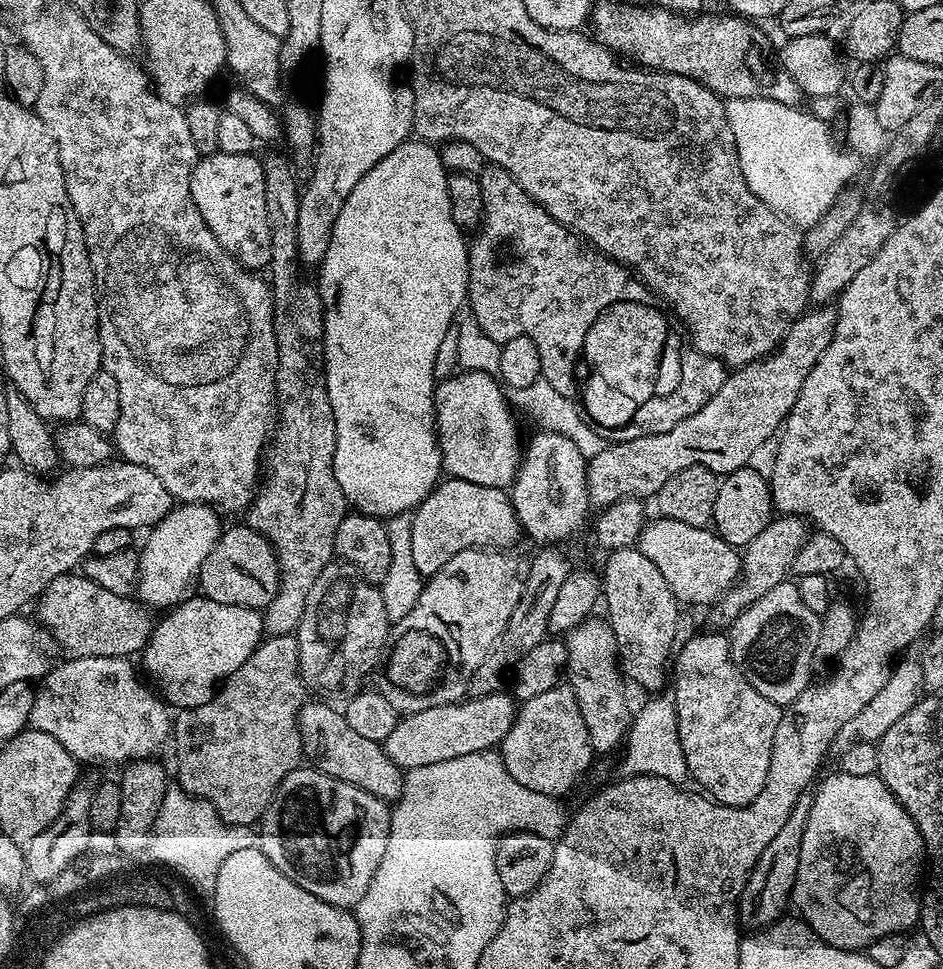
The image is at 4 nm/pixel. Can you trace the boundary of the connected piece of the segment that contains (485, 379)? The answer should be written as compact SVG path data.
M465 370L444 379L436 386L436 435L440 438L443 471L451 478L480 486L511 489L520 469L522 436L520 440L512 417L514 408L504 396L501 381L490 373Z

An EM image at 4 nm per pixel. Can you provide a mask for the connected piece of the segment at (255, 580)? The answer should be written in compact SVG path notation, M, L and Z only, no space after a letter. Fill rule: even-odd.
M240 522L233 528L225 527L207 555L206 562L202 563L198 588L207 600L222 602L226 606L263 610L280 589L280 567L276 561L276 551L265 536L249 528L247 523Z

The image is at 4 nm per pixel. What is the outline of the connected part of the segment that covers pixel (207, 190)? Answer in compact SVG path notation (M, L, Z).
M217 150L211 156L200 156L192 171L190 190L198 210L220 245L243 268L264 270L271 265L266 186L260 160L255 155L226 154Z

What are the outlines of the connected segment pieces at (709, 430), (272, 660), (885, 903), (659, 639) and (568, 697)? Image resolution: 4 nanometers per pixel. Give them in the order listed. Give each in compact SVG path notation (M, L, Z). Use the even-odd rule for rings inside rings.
M820 306L815 310L805 311L803 316L799 316L792 323L780 347L772 355L729 371L725 375L722 390L718 390L718 394L714 394L714 398L710 398L710 402L702 406L702 410L682 418L682 422L678 422L678 426L674 426L670 431L609 443L602 450L602 454L588 461L589 505L596 507L597 504L597 509L603 510L619 500L644 500L655 497L656 492L662 490L662 486L666 486L670 478L674 478L674 474L682 474L682 470L690 470L690 466L695 464L717 474L727 474L739 468L749 467L751 460L748 459L771 436L773 439L779 433L794 402L798 402L802 382L806 382L810 370L814 370L818 358L822 358L826 346L830 346L834 338L837 315L837 309L832 306Z
M295 635L268 636L261 640L259 646L254 650L254 654L250 654L250 658L246 658L246 662L242 662L242 666L238 666L238 670L234 670L234 674L230 674L228 679L220 685L213 700L197 708L186 708L175 713L174 744L176 740L176 772L174 768L174 776L175 779L176 776L180 779L177 780L179 787L183 788L185 792L189 792L191 796L197 796L199 800L210 802L210 806L214 806L214 810L226 823L255 825L263 817L265 810L268 809L268 803L276 797L276 791L280 788L280 783L294 769L301 767L304 760L304 747L300 737L300 711L306 703L304 692L306 693L306 685L304 679L300 677L298 642Z
M839 770L833 772L833 776L828 776L824 781L822 781L823 779L819 781L819 784L821 783L820 789L818 789L818 784L812 796L810 814L806 822L806 834L802 834L800 861L798 862L796 881L792 887L792 900L794 901L794 908L796 904L797 910L801 912L797 913L802 917L804 923L816 935L821 936L827 944L835 948L864 950L867 949L868 945L886 934L894 934L895 932L904 934L917 927L920 919L920 902L922 899L922 872L920 876L920 863L925 863L926 849L924 847L924 839L914 822L914 818L910 818L910 814L898 802L896 795L883 784L879 775L859 776L858 774L846 774Z
M639 547L609 552L605 560L608 561L604 564L604 572L602 571L602 600L605 605L608 603L606 621L612 627L617 642L619 667L632 684L634 682L638 687L645 688L648 694L659 693L664 684L664 667L667 664L669 667L670 657L677 643L676 627L680 624L681 605L670 590L666 578L662 578L658 566L654 566L654 562L650 562L650 558L646 558L646 554L642 554Z
M567 682L554 685L543 694L519 705L510 734L498 745L510 778L518 786L538 790L538 794L564 798L591 766L586 724L578 708L574 690Z

